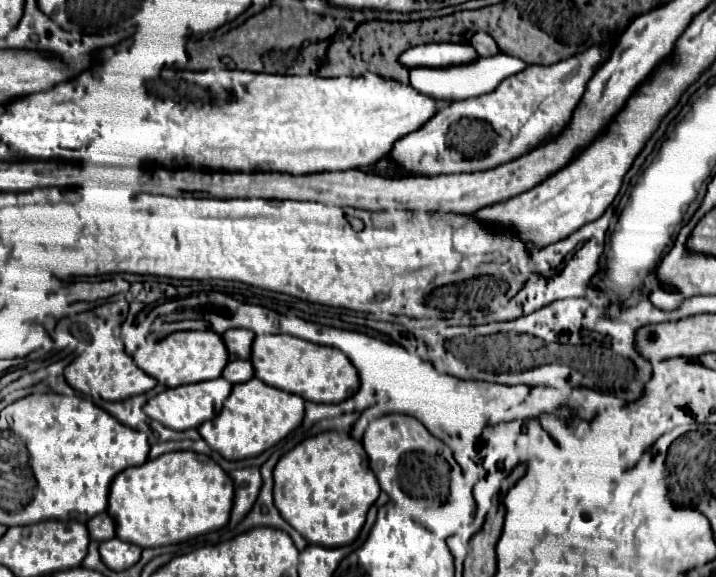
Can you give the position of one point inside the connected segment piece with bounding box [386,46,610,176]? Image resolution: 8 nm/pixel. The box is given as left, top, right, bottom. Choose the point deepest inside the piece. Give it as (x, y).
(473, 135)

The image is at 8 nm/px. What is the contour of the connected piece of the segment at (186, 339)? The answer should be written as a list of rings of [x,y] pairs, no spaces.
[[[212,330],[174,332],[174,334],[166,336],[164,340],[138,348],[134,352],[134,362],[146,374],[156,378],[160,384],[174,388],[174,386],[204,382],[204,380],[222,376],[222,370],[228,364],[228,350],[226,350],[224,338]]]

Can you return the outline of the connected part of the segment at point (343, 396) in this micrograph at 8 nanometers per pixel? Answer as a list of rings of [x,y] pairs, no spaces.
[[[256,336],[252,344],[252,366],[256,368],[256,378],[268,382],[268,386],[292,392],[310,402],[340,404],[354,396],[360,388],[358,370],[354,364],[338,350],[330,346],[320,346],[306,342],[296,336]]]

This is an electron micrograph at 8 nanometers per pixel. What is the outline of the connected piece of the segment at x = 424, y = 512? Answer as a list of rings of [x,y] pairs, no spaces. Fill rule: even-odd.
[[[406,414],[380,416],[368,424],[362,444],[380,488],[390,496],[394,506],[404,510],[414,522],[422,524],[444,540],[460,528],[464,516],[466,524],[474,522],[476,502],[472,496],[472,486],[464,478],[462,468],[454,456],[450,466],[450,460],[446,458],[448,446],[434,438],[416,418]]]

